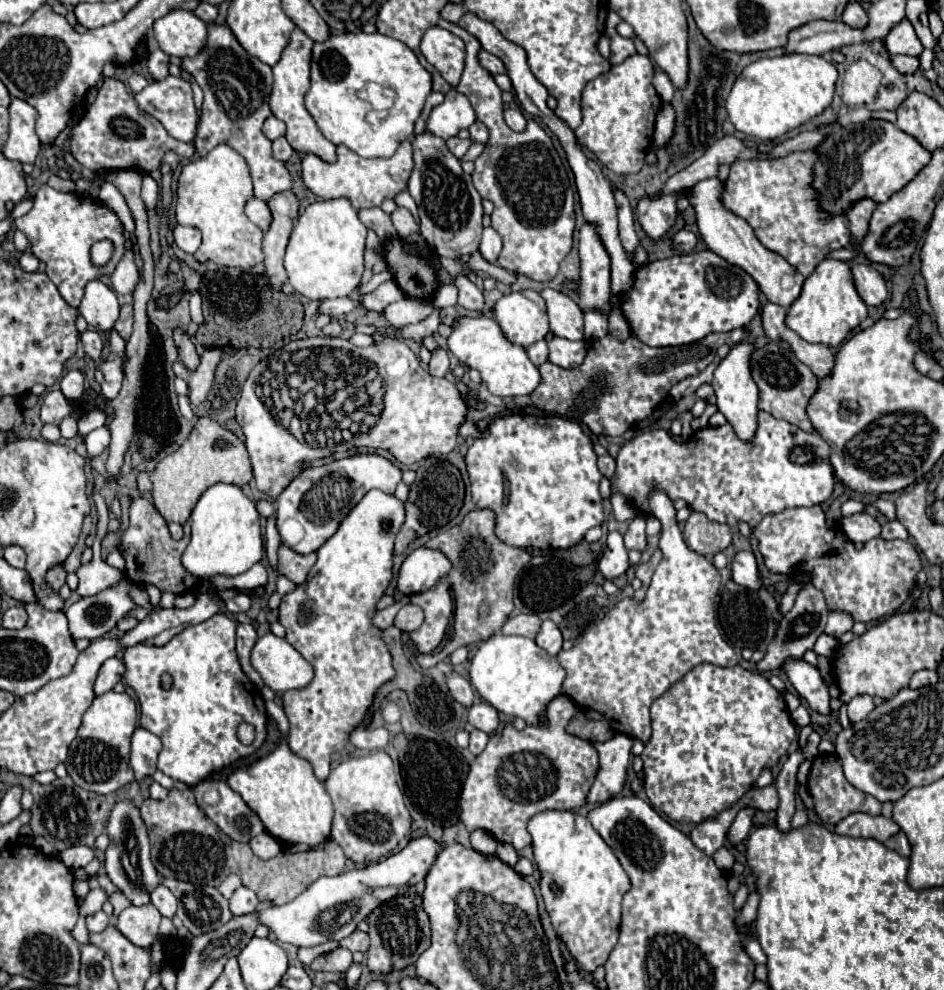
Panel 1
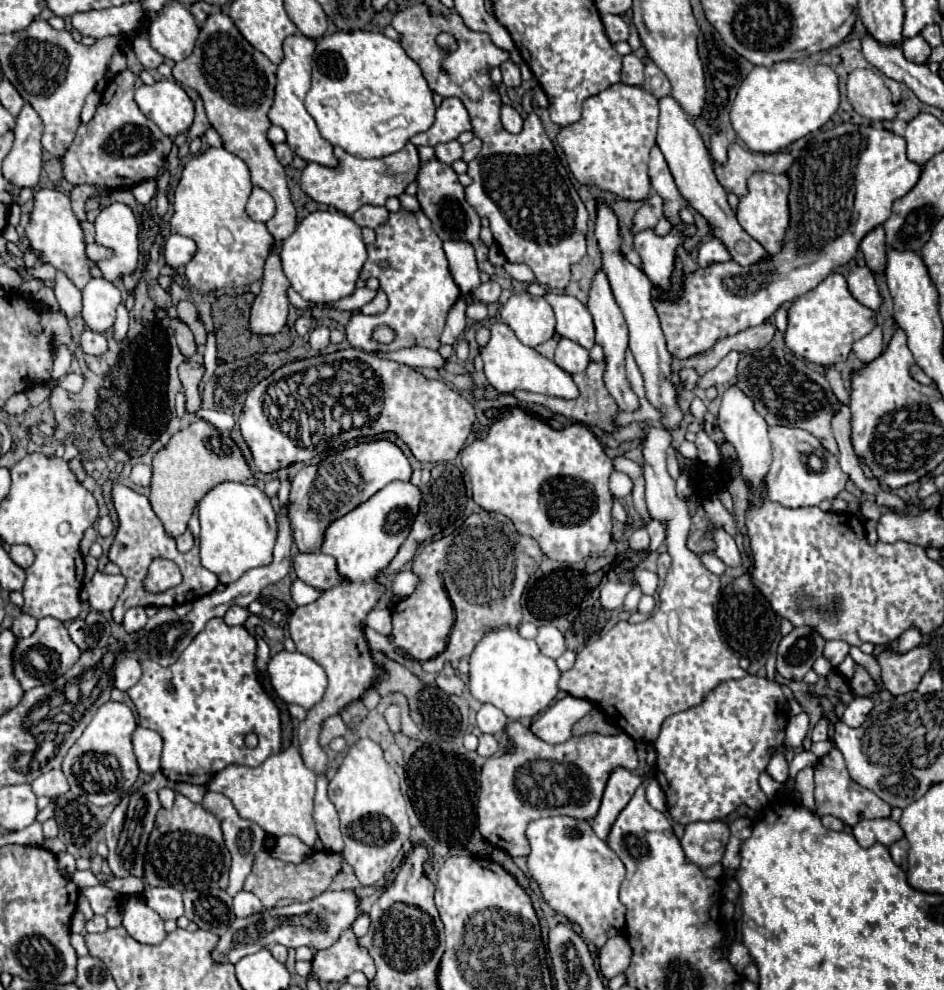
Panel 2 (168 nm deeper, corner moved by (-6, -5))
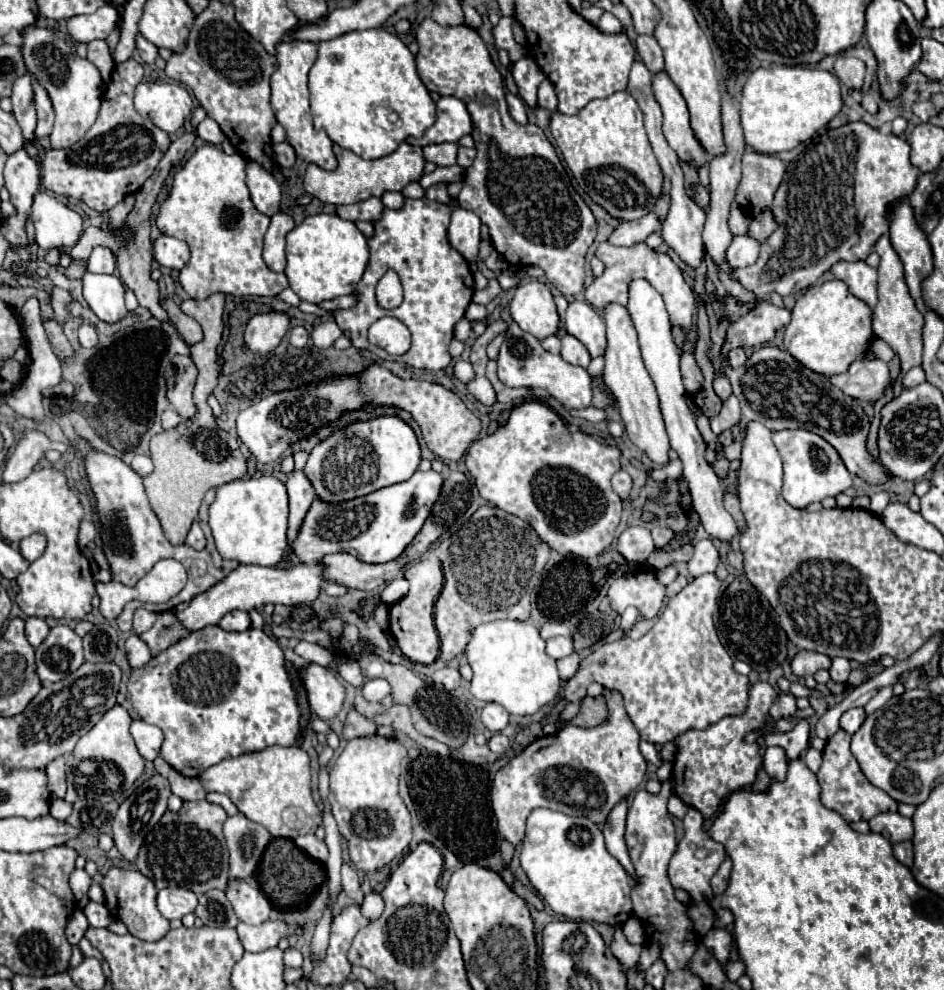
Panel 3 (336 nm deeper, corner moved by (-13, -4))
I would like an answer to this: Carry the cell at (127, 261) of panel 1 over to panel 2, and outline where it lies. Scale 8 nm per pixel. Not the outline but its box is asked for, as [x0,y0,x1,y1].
[94,202,140,282]

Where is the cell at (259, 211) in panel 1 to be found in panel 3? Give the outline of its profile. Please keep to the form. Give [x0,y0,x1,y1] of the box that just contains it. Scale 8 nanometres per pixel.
[247,159,281,217]

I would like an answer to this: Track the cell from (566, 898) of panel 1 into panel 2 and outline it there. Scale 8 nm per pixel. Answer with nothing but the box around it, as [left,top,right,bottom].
[526,816,626,950]

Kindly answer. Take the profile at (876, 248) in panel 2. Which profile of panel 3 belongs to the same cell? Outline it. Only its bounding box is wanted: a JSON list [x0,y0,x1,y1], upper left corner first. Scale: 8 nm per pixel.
[873,235,923,369]

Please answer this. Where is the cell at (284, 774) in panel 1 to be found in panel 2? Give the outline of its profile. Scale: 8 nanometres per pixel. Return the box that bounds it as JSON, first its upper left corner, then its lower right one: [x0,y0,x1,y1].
[206,748,318,848]

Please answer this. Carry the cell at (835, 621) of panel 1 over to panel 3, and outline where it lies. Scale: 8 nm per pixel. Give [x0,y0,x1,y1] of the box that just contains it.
[829,657,851,685]

